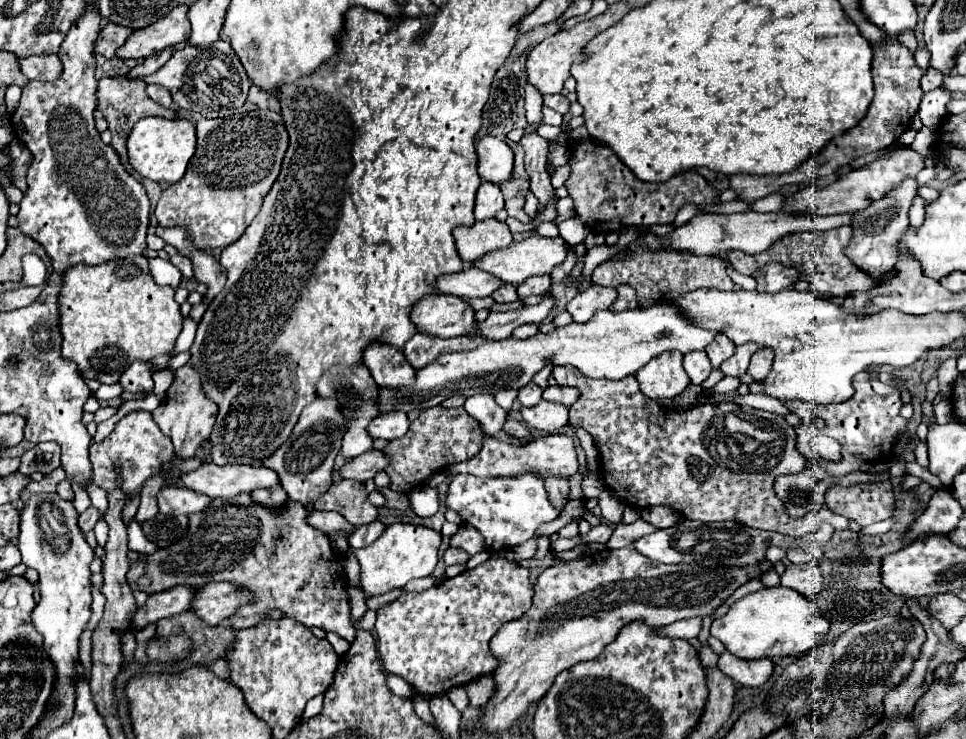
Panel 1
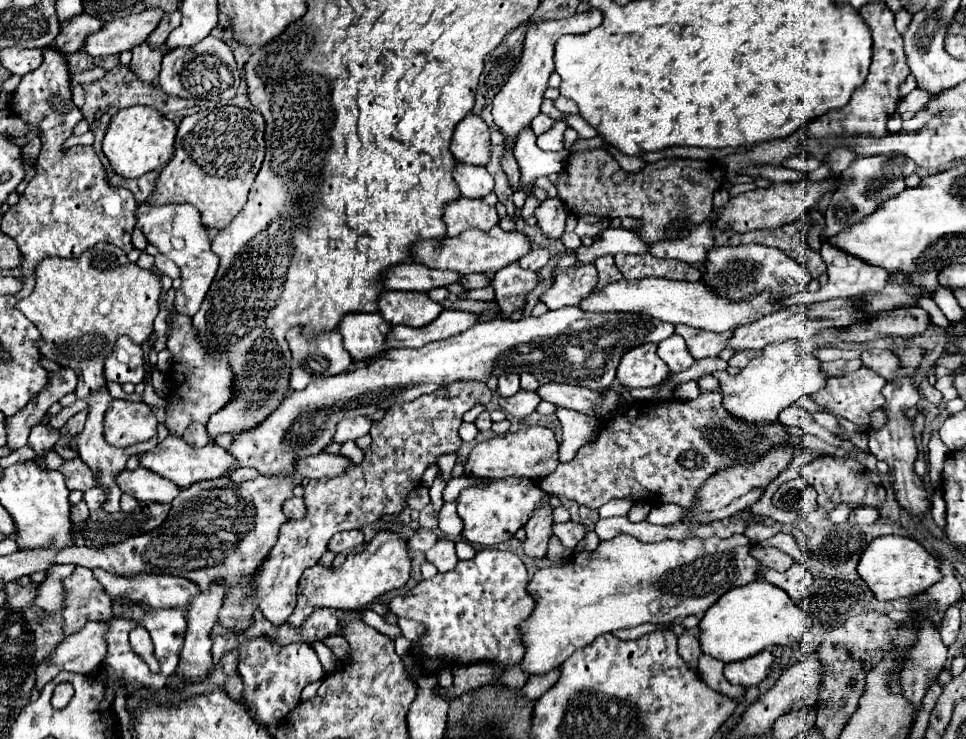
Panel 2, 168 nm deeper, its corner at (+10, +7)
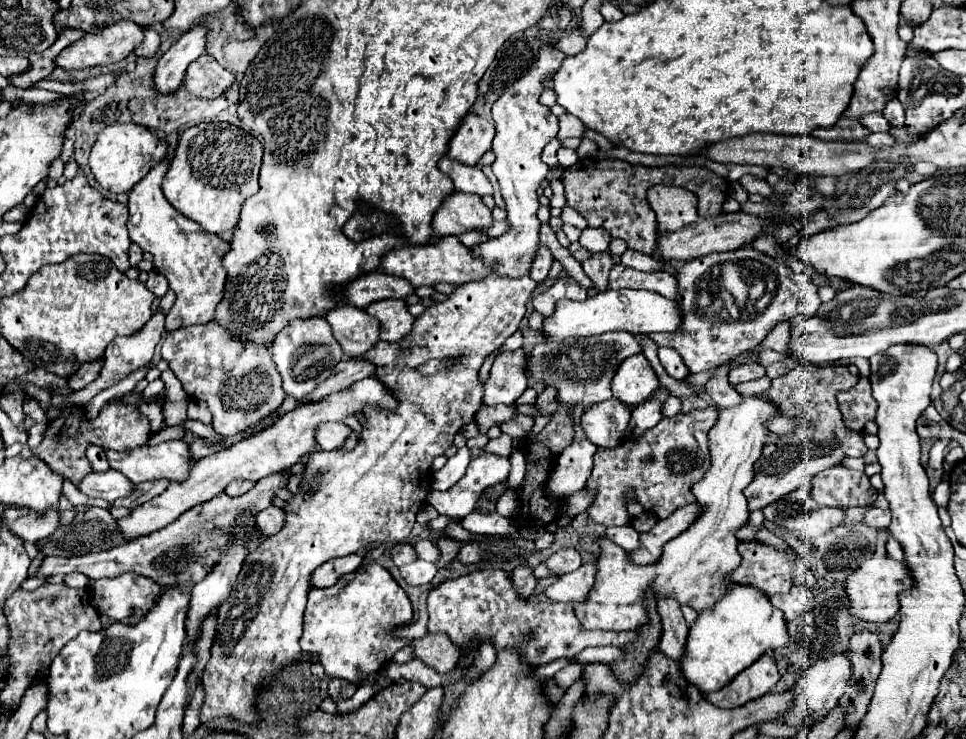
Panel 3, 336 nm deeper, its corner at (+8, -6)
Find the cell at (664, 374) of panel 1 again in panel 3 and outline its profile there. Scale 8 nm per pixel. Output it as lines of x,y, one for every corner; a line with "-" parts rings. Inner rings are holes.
642,353
628,357
618,367
618,375
614,375
612,381
614,397
626,405
644,403
658,387
660,387
658,375

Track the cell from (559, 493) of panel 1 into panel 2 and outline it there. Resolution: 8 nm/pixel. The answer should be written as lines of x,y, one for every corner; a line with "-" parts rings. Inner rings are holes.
546,496
546,504
544,508
536,510
534,516
528,520
528,524
524,526
526,530
526,540
524,540
524,554
530,558
542,558
546,556
546,548
548,548
548,538
550,538
550,526
552,526
552,518
550,518
550,496

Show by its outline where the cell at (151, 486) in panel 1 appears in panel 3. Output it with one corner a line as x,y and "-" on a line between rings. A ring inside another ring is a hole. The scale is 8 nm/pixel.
212,321
206,325
190,325
168,331
162,345
162,359
168,361
188,397
208,403
212,425
222,437
242,433
242,429
278,409
286,397
272,353
238,341
230,331

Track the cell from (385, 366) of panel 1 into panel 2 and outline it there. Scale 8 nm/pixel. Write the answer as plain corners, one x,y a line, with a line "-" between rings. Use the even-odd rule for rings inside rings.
352,312
340,320
340,334
344,332
344,348
352,360
366,360
384,350
390,324
380,312

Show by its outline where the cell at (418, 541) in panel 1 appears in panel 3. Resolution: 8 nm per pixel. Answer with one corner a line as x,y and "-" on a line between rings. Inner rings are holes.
368,563
364,571
344,575
332,587
312,587
304,611
302,651
310,651
322,663
326,677
344,677
358,683
360,671
370,673
390,663
392,655
406,647
410,639
396,639
388,633
396,625
410,623
412,605
404,589
378,563

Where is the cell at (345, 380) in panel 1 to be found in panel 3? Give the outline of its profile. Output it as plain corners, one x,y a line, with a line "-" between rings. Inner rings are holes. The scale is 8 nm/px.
312,317
310,321
292,321
282,333
278,333
272,345
272,355
282,375
284,391
300,403
332,375
334,367
342,359
342,349
334,339
328,321
324,317

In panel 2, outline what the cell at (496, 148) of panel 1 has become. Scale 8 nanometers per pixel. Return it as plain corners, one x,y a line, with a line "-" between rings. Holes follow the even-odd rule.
468,114
454,130
450,152
456,160
486,166
490,160
490,128
486,122
476,114

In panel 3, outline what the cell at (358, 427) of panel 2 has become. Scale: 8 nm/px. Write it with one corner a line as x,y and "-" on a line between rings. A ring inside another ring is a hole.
330,423
330,425
322,425
322,429
318,429
318,445
324,451
334,451
334,449
342,449
346,437
352,433
352,429
348,425
338,425
338,423

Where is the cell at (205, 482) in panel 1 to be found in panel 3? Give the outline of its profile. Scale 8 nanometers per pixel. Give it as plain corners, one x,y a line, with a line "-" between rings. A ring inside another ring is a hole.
182,439
166,441
166,443
160,443
156,447
142,445
142,449
134,449
132,453
106,451
106,457
108,457
108,463
112,469
120,471
122,475
126,475
134,483
146,483
146,481
158,481
158,479
166,479
170,483
182,483
188,479
194,463
196,463
196,459
190,453
188,443

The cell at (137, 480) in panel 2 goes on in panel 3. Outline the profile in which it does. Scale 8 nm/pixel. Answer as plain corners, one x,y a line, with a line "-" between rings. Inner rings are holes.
108,469
104,473
90,473
90,477
80,481
78,489
88,497
100,497
112,503
118,497
130,497
136,491
136,485
122,477
122,473

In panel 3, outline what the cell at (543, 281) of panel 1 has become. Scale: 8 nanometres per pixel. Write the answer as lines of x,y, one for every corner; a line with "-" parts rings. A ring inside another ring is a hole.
540,247
534,261
532,261
532,267
530,267
530,279
534,279
534,281
546,279
548,271
552,267
552,261
554,261
552,253
546,247

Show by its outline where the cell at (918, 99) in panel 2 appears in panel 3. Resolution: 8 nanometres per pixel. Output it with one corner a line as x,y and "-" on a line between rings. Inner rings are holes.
870,115
870,117
862,117
862,123
870,129
870,131
886,131
886,127
890,125
882,115

